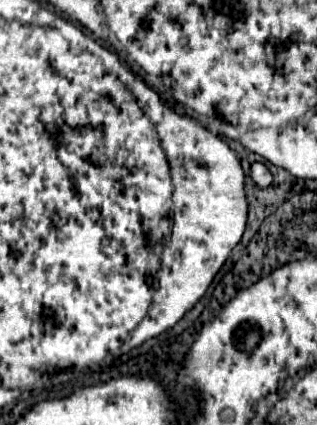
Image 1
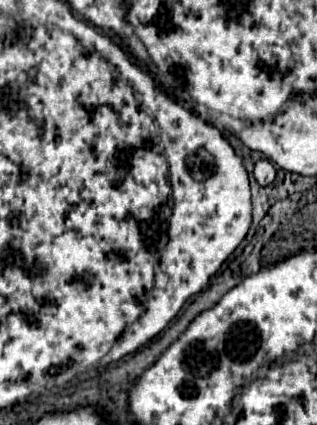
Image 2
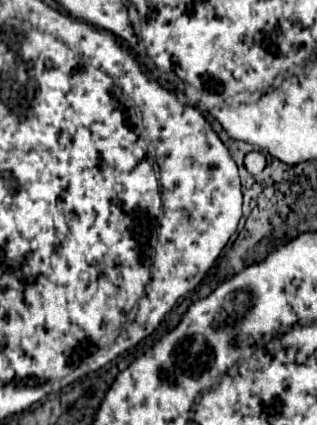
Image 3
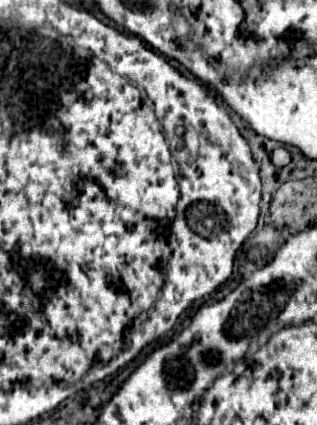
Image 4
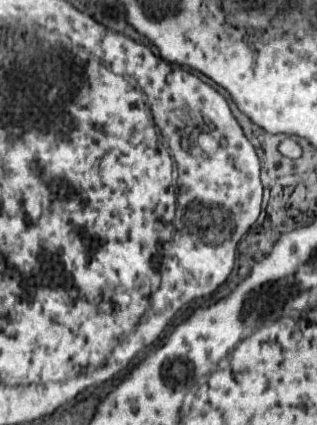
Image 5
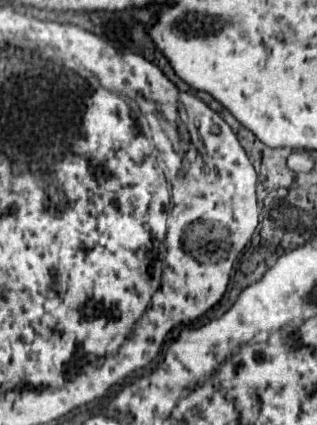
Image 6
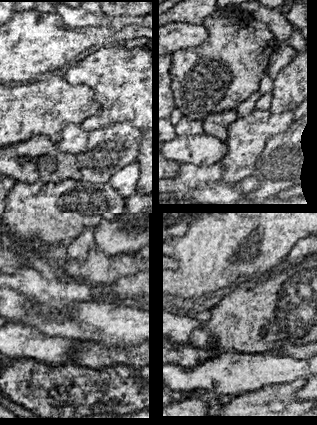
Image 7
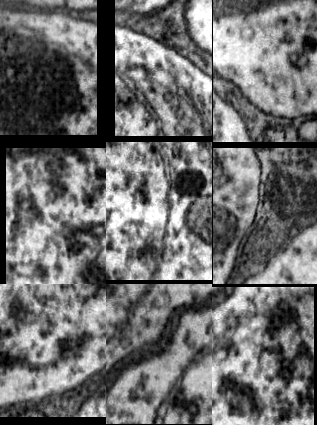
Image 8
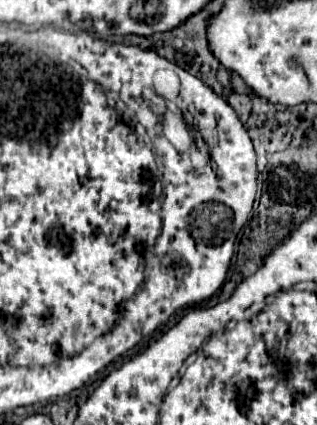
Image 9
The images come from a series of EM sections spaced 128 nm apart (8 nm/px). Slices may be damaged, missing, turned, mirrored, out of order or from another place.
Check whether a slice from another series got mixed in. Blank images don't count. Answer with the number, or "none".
7

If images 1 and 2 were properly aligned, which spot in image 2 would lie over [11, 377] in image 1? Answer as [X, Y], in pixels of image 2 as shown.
[1, 372]

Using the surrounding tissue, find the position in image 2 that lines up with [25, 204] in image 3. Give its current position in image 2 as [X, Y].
[38, 201]

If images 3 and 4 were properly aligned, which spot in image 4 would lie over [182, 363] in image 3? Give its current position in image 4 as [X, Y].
[199, 365]

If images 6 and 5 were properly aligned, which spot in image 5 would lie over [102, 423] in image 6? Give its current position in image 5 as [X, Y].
[111, 408]

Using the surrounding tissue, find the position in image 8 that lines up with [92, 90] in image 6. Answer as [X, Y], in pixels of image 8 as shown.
[81, 68]

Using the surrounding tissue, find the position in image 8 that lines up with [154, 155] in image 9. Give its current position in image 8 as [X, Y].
[154, 151]

